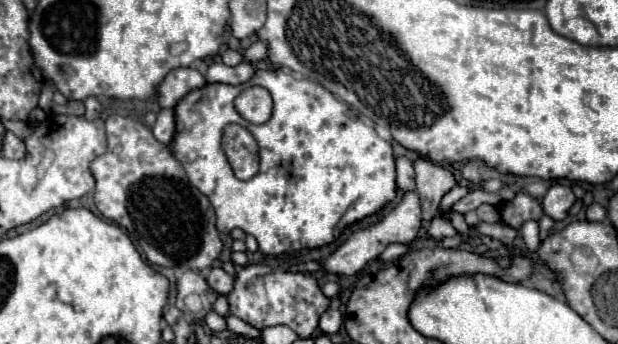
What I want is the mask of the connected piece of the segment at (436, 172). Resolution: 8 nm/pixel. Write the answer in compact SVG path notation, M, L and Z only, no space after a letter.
M422 157L414 161L414 169L416 169L416 191L422 201L422 219L432 221L432 217L440 213L440 199L456 185L456 179L442 165L436 165Z

